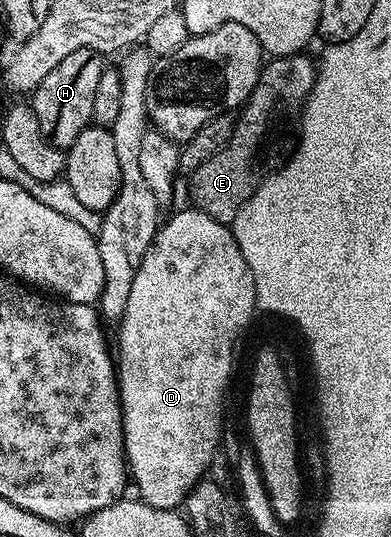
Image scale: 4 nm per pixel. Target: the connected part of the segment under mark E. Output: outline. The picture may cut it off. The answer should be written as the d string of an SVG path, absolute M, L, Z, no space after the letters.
M304 53L281 55L269 58L263 64L260 80L256 82L256 88L253 89L252 96L248 98L248 102L244 104L239 112L239 115L241 114L240 119L238 115L235 120L230 141L226 141L226 145L222 149L218 149L218 153L214 153L214 157L210 157L210 161L198 165L198 169L191 172L192 199L196 202L193 203L195 210L214 217L214 221L231 225L238 209L242 209L242 205L264 182L266 178L264 166L268 163L268 155L270 158L276 159L279 155L290 157L296 152L298 142L297 124L299 124L300 117L304 113L304 102L307 101L308 95L312 92L318 70L317 64L313 60L311 63L306 56L307 54Z

